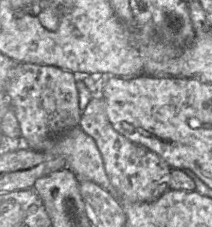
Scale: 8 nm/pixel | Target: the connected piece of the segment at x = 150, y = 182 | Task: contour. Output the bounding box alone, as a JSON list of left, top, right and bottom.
[81,95,172,202]

